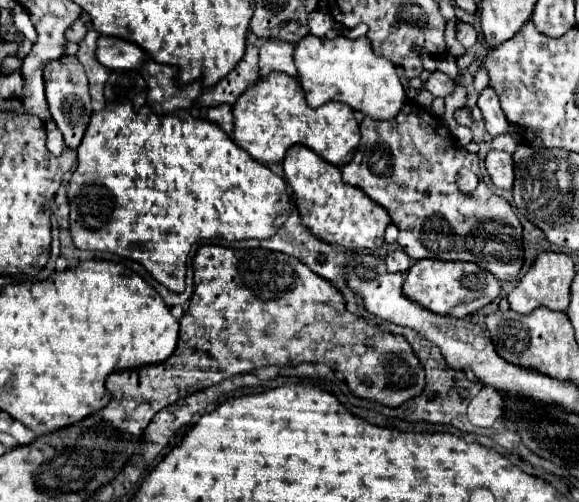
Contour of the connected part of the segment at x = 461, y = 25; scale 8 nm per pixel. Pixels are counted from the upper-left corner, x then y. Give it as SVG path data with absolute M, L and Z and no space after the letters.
M456 22L456 40L464 46L464 48L472 48L476 44L478 32L474 30L472 24L466 22Z

